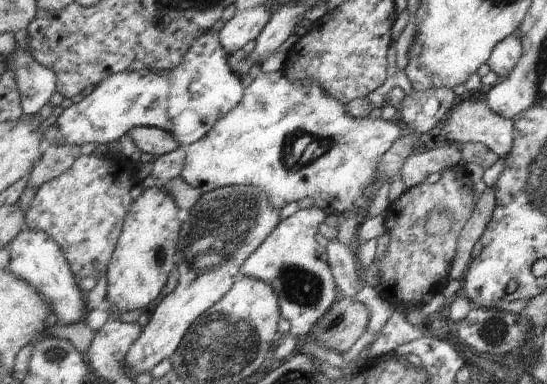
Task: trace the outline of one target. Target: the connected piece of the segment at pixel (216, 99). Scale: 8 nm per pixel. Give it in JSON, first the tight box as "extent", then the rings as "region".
{"extent":[44,31,246,146],"region":[[[204,31],[199,34],[187,52],[183,61],[175,69],[161,71],[158,69],[142,69],[139,71],[124,71],[111,74],[103,80],[95,89],[84,97],[79,103],[70,105],[57,118],[57,121],[44,132],[47,144],[67,145],[72,143],[78,146],[86,142],[108,144],[118,138],[122,138],[136,127],[153,126],[171,132],[174,138],[183,146],[194,144],[211,132],[212,127],[220,118],[224,118],[232,109],[235,109],[246,94],[246,88],[240,80],[238,73],[234,74],[228,64],[229,54],[222,46],[219,32]]]}

